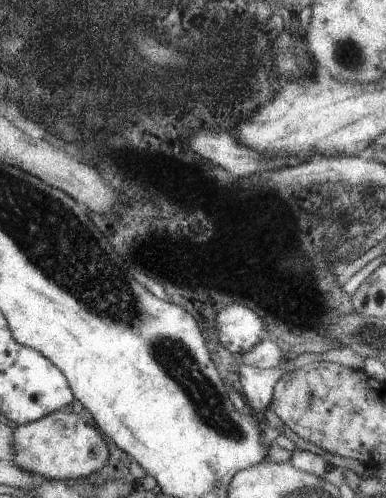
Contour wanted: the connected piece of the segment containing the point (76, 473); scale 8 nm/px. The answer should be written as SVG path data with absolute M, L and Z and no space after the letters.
M60 409L48 414L35 422L28 422L27 425L19 425L12 432L12 463L20 470L26 470L28 474L34 474L38 478L50 481L70 482L86 479L88 476L95 477L97 471L108 462L108 446L98 428L86 424L81 416L74 412L67 412Z

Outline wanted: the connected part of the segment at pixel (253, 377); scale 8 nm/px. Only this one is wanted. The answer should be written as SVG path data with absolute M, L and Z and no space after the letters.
M239 364L238 373L245 401L258 413L271 407L273 389L280 379L280 368L260 369L248 364Z

